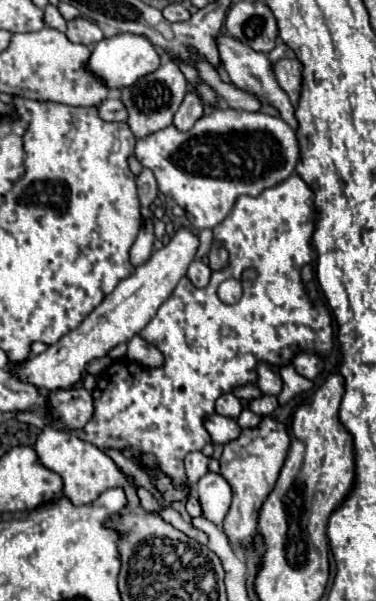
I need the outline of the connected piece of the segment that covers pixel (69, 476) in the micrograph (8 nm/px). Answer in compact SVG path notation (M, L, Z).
M46 425L44 431L38 435L38 441L36 441L34 449L38 453L40 463L62 477L62 481L64 481L64 495L74 505L92 503L100 493L104 493L110 487L126 487L128 507L134 509L138 505L138 497L136 497L134 485L130 485L126 481L126 477L120 473L120 469L114 465L114 461L108 455L104 455L98 447L78 439L76 435L60 433L60 429L52 429L52 425Z

